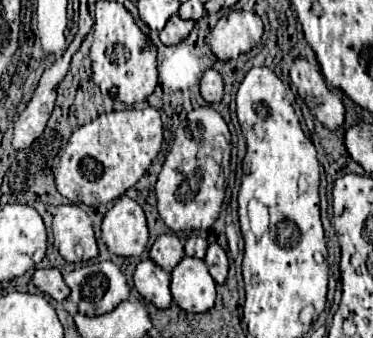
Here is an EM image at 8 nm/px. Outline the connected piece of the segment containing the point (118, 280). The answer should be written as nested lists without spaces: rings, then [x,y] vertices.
[[[112,261],[88,263],[64,275],[64,281],[72,291],[70,299],[88,317],[108,313],[130,295],[122,271]]]

